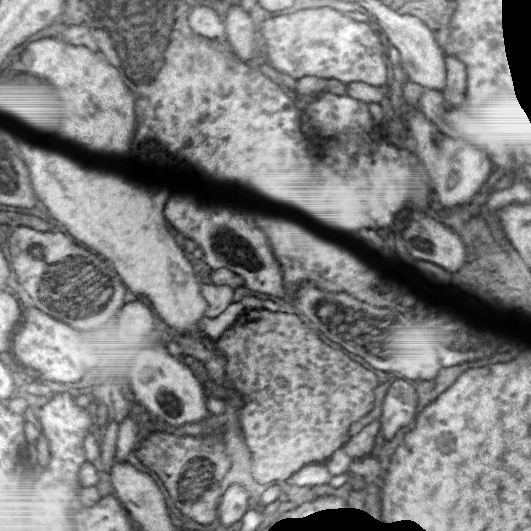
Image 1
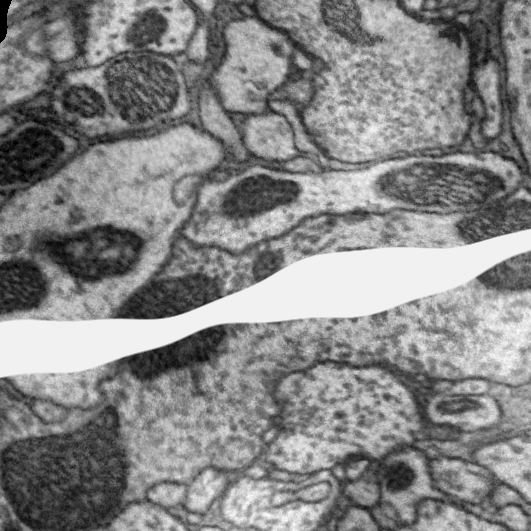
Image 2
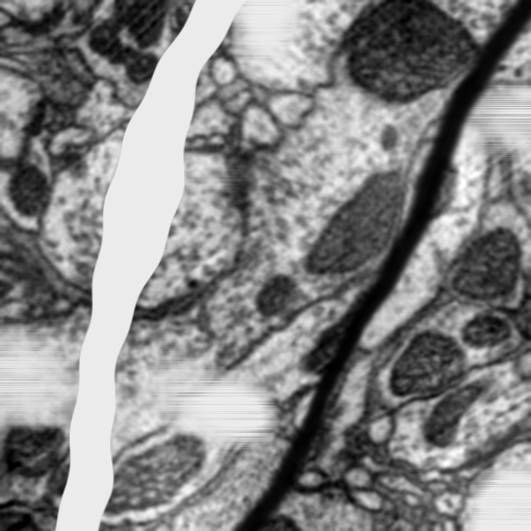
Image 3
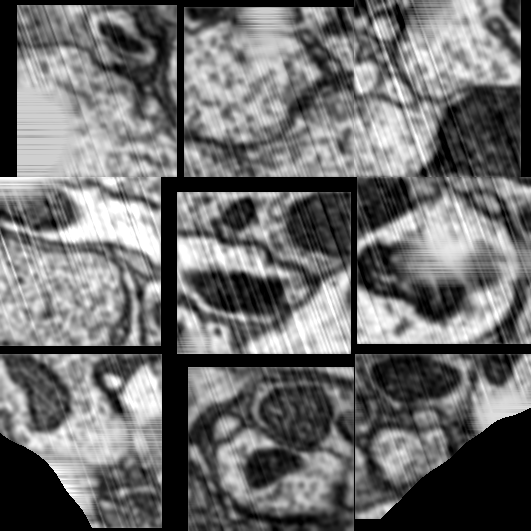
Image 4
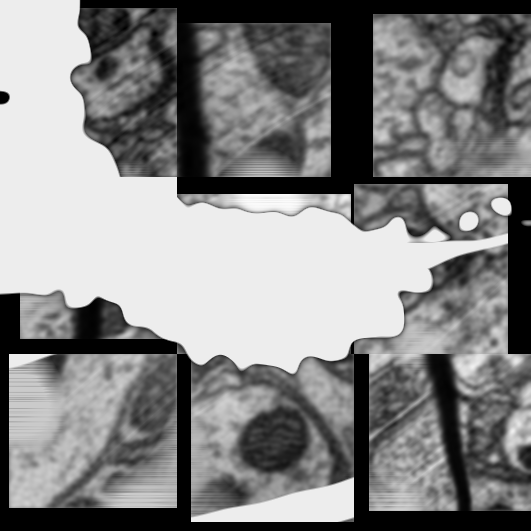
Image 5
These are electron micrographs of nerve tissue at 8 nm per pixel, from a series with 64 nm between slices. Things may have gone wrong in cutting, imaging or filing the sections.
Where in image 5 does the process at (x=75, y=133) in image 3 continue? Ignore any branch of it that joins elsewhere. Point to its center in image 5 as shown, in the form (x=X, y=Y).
(x=462, y=121)

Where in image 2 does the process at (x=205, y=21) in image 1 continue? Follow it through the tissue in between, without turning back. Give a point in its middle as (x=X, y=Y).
(x=165, y=494)

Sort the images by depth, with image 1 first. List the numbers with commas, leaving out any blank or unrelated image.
1, 5, 2, 4, 3

